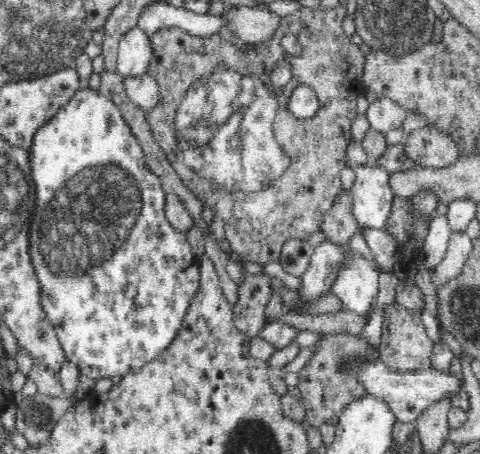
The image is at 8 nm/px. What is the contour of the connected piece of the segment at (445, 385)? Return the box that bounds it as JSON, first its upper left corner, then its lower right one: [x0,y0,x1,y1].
[352,357,462,425]

